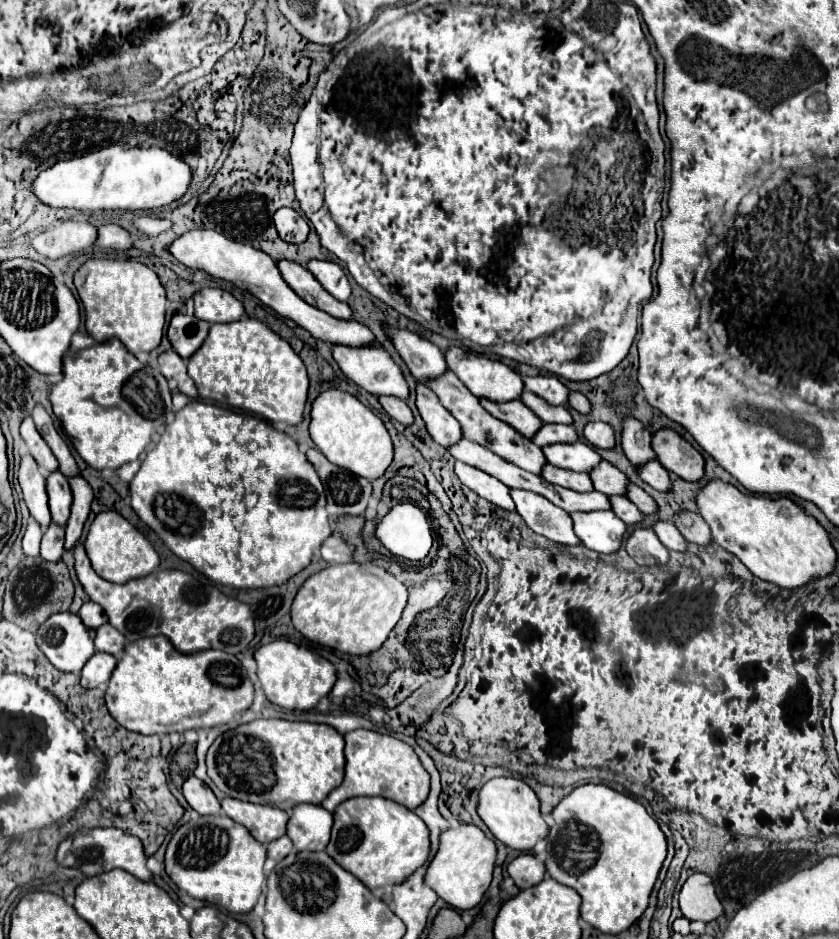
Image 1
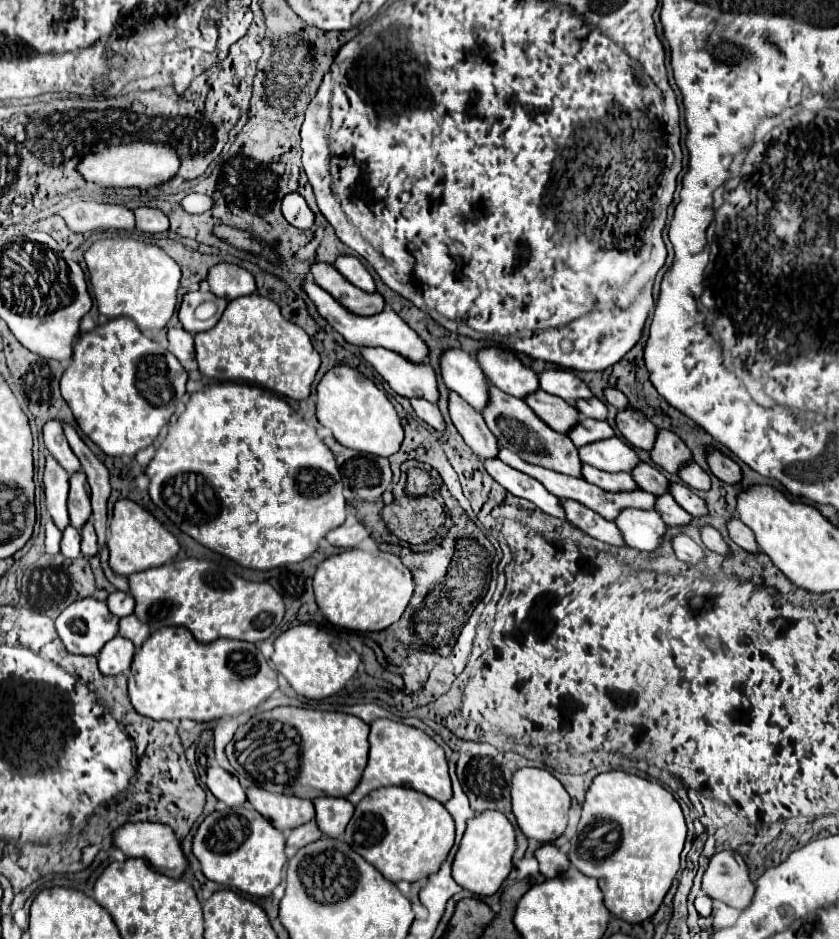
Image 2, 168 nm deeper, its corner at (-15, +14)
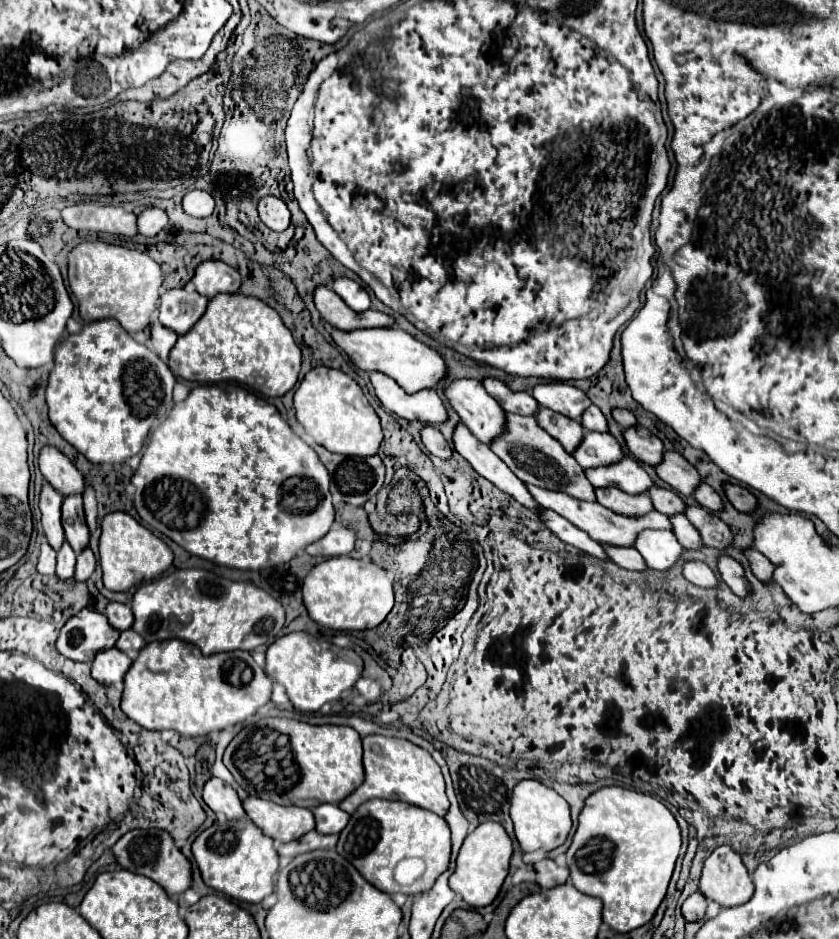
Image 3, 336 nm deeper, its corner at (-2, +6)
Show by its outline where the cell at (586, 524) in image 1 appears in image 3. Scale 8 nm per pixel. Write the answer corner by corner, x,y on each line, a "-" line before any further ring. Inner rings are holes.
642,530
634,540
634,548
654,570
668,570
684,550
670,530

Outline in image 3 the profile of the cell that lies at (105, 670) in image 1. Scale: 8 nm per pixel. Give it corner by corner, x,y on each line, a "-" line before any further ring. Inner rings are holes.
118,648
98,652
92,662
92,678
104,686
120,684
124,674
128,672
130,664
132,664
132,660

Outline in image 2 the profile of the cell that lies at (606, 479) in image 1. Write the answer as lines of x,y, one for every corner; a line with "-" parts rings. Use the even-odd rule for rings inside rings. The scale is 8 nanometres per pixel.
641,462
641,464
631,472
631,476
635,478
635,482
637,482
643,490
647,490
647,492
651,492
651,494
655,494
655,496
667,494
667,486
671,486
671,482
669,482
657,468
653,468
653,466
645,464
645,462

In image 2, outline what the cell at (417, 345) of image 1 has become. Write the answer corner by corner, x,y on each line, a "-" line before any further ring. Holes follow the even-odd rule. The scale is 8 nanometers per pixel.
445,350
443,352
443,358
441,358
441,374
443,374
443,380
447,384
449,390
457,392
465,402
469,402
475,410
485,410
487,408
487,402
489,402
489,386
491,382
487,380
487,376
483,374
479,362
475,356
463,352
463,350

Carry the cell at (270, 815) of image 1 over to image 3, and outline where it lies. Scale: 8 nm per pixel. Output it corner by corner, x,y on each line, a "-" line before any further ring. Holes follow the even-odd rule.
248,796
242,804
250,820
276,842
292,842
314,830
314,816
306,808
280,806
258,796

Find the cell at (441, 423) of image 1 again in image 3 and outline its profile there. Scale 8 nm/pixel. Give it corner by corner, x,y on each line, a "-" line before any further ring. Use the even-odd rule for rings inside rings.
464,422
456,424
454,434
452,434
452,442
454,442
454,450
462,458
466,458
466,462
480,476
490,480
502,492
506,492
512,498
516,498
522,506
526,506
526,508
538,506
534,502
534,498
530,498
526,486
510,472
510,468
500,458
496,458
496,454
490,450
488,444
480,442
478,438
474,438
474,434
470,434
470,430
464,426

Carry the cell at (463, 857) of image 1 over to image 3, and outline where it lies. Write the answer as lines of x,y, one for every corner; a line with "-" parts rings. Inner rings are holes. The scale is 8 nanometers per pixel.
482,822
466,838
456,858
456,870
450,876
450,888
462,896
472,908
488,906
500,892
502,882
508,874
508,862
512,856
512,840
498,822

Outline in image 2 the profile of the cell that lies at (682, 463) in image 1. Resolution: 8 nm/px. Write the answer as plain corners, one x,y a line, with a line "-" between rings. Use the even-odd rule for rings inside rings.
711,450
707,462
709,462
709,466
711,466
711,472
713,472
717,478
721,478
723,482
733,484
733,486
741,482
741,468
739,468
731,458
727,458
725,454
721,454
719,450

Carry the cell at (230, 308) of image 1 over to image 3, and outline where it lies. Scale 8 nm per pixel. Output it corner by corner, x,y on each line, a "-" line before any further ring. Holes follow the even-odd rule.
208,260
196,268
192,284
196,292
206,298
214,298
218,294
236,294
240,288
240,274
224,262

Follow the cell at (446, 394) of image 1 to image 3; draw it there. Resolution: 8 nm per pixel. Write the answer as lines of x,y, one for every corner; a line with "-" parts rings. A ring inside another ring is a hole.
506,414
506,428
498,438
494,438
490,450
526,484
534,484
556,492
566,492
578,500
592,500
592,502
596,500
594,486
590,486
590,482
586,480
582,466
578,466
572,454
568,454
548,432
544,432
538,426
534,416

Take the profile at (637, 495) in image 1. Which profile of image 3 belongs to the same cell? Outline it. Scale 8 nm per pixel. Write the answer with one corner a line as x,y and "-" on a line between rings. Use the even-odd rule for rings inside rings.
688,504
682,512
692,524
694,528
700,532
700,538
706,546
714,546
714,548
726,548
732,540
730,528
710,510
698,506
698,504

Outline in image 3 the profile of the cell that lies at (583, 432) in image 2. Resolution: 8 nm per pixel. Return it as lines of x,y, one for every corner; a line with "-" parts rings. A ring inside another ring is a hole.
586,432
580,446
572,452
576,462
584,468
612,464
614,460
622,458
620,444
608,432

